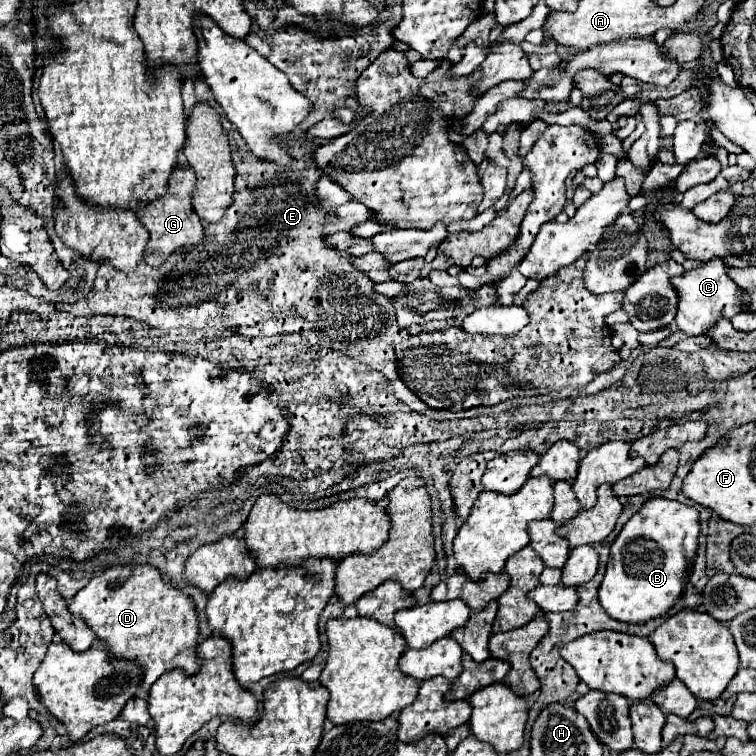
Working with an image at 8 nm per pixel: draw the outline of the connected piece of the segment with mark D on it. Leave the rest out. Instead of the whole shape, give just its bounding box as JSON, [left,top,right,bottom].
[68,565,200,691]

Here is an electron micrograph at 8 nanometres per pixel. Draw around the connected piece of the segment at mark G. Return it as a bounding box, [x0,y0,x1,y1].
[138,165,204,267]

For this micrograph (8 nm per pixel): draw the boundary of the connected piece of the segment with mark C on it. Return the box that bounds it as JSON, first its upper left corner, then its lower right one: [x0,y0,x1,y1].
[672,259,748,335]

